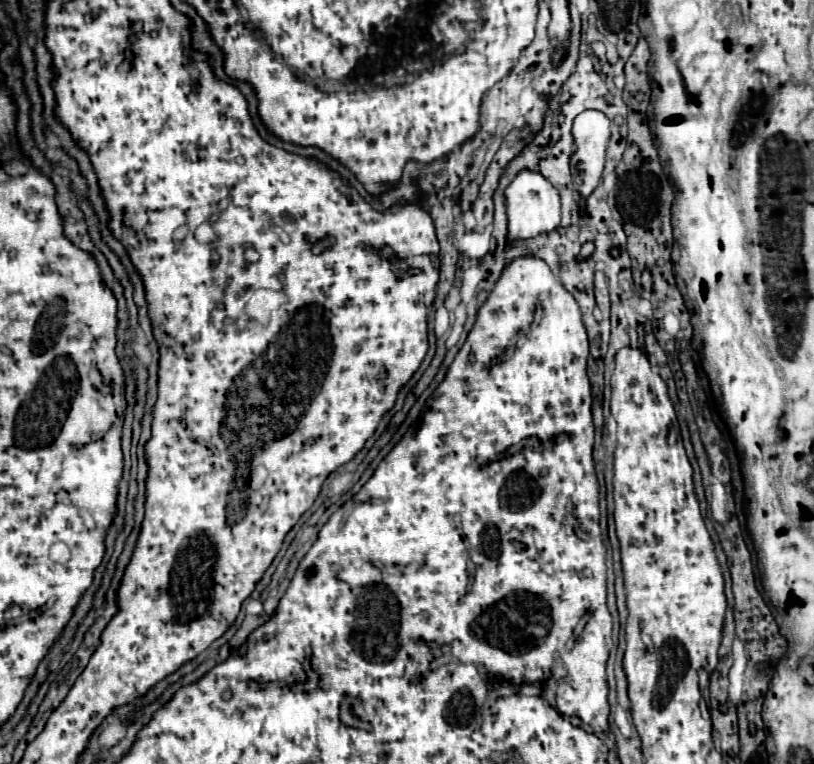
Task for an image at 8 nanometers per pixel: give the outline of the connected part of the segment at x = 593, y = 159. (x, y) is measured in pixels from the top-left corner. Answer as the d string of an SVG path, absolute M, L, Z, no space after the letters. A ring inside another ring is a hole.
M583 111L573 123L573 137L577 145L571 157L573 185L581 197L587 197L602 179L611 123L601 111Z

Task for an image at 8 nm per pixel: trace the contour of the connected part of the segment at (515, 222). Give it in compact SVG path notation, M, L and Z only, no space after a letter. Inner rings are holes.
M521 171L515 181L505 189L505 195L509 215L509 239L523 239L523 231L553 231L559 227L559 193L543 175L533 171Z

